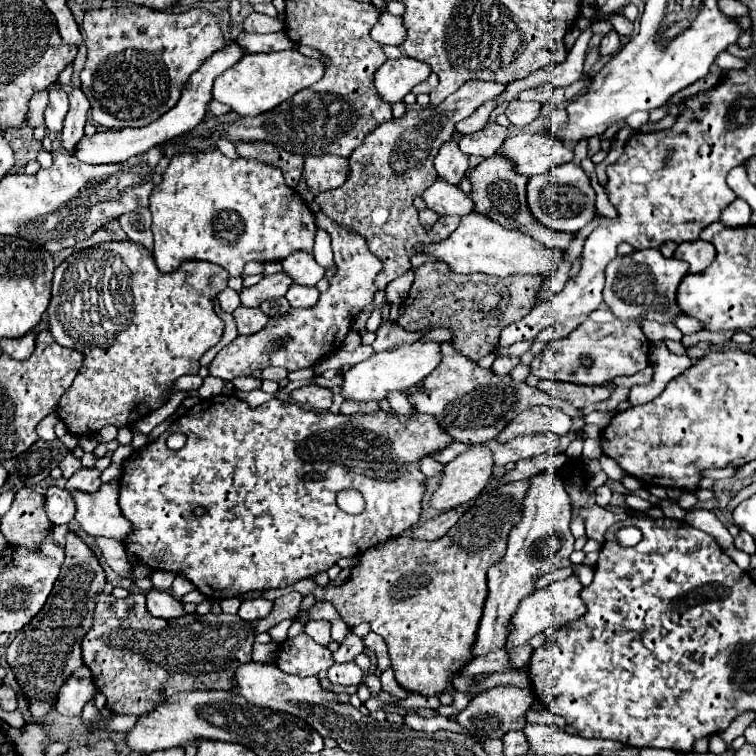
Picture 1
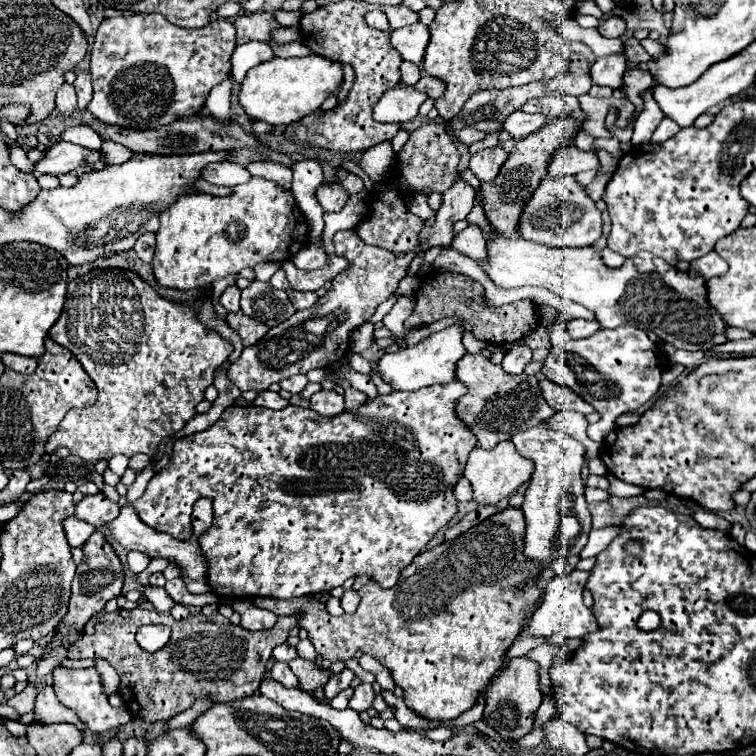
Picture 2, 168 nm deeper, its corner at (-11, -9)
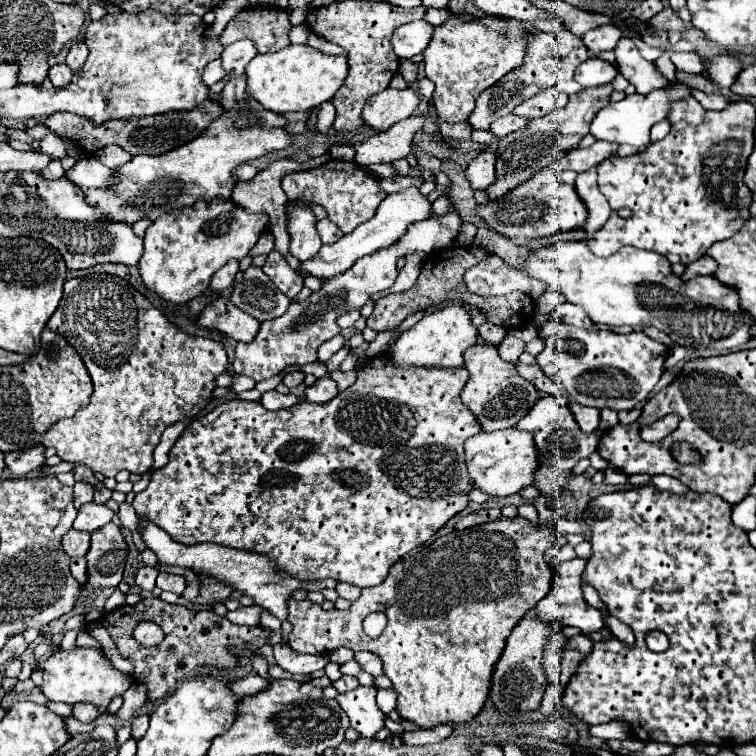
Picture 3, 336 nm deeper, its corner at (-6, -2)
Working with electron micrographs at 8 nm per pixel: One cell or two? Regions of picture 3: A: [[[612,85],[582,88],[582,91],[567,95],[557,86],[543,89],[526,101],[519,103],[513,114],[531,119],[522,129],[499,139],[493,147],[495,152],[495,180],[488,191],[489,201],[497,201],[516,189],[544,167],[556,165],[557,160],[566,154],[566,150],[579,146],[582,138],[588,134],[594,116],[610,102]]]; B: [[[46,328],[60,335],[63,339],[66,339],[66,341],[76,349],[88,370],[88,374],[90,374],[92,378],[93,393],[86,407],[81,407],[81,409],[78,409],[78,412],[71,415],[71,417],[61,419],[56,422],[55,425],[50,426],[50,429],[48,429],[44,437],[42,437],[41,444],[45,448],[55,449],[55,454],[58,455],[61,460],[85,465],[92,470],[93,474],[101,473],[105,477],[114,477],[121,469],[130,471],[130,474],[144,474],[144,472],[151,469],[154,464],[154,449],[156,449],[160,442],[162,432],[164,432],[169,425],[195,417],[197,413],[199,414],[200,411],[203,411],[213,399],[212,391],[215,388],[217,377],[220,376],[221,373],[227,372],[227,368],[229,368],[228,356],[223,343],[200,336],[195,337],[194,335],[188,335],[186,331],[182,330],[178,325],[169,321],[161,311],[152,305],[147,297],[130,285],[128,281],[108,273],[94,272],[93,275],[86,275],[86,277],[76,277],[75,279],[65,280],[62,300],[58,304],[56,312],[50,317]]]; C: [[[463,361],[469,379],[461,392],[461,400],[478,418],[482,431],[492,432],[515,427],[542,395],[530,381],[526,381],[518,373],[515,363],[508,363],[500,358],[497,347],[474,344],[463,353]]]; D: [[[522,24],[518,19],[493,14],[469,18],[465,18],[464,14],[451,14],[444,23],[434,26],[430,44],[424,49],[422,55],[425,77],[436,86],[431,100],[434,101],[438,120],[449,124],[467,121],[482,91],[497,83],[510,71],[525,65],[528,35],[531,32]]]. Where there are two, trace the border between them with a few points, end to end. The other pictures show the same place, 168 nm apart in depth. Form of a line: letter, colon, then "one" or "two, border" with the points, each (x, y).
A: two, border (569, 96), (563, 107), (554, 108), (546, 114), (531, 119)
B: one
C: one
D: one

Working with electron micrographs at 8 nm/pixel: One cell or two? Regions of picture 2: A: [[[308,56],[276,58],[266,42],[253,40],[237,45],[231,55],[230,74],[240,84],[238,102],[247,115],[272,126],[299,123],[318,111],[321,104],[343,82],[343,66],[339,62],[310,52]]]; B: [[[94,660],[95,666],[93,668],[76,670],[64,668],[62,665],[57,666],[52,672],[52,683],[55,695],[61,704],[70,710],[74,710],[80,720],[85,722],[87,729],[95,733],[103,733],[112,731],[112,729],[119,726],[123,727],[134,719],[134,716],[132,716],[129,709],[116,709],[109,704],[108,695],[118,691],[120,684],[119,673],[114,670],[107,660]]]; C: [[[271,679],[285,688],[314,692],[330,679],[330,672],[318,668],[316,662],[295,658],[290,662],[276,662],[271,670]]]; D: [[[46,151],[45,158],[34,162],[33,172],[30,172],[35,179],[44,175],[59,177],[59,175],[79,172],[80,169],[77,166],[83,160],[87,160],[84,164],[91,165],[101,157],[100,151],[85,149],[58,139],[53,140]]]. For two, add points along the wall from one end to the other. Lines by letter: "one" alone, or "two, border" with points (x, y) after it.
A: two, border (275, 57), (255, 65), (246, 74), (241, 85)
B: two, border (94, 667), (100, 676), (104, 690), (108, 694)
C: two, border (288, 663), (288, 667), (298, 679), (302, 689)
D: one

